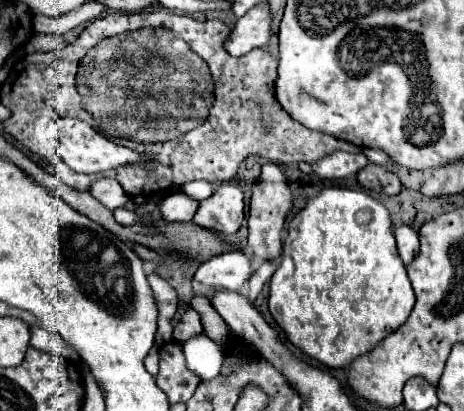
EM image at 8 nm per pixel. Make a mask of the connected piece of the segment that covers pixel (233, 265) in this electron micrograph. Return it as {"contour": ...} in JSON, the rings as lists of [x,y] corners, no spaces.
{"contour":[[[232,251],[232,253],[214,255],[212,259],[204,261],[192,279],[204,285],[210,285],[214,289],[244,293],[250,275],[252,275],[250,257],[244,253]]]}

